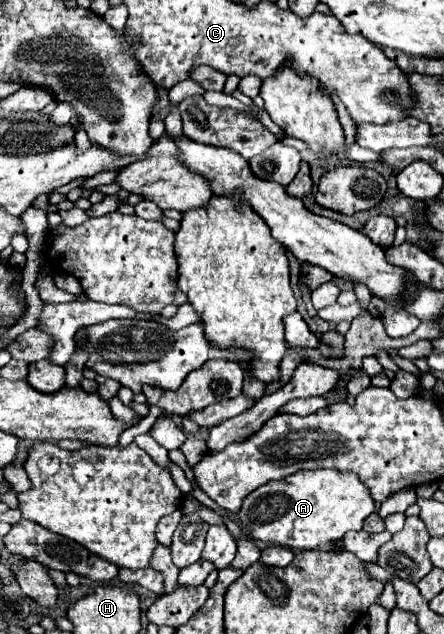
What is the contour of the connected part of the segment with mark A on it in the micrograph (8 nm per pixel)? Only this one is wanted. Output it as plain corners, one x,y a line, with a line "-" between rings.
335,468
299,470
283,480
271,480
251,492
239,510
241,524
251,530
253,540
281,544
297,550
329,546
349,530
361,530
367,516
375,510
369,488
355,472

